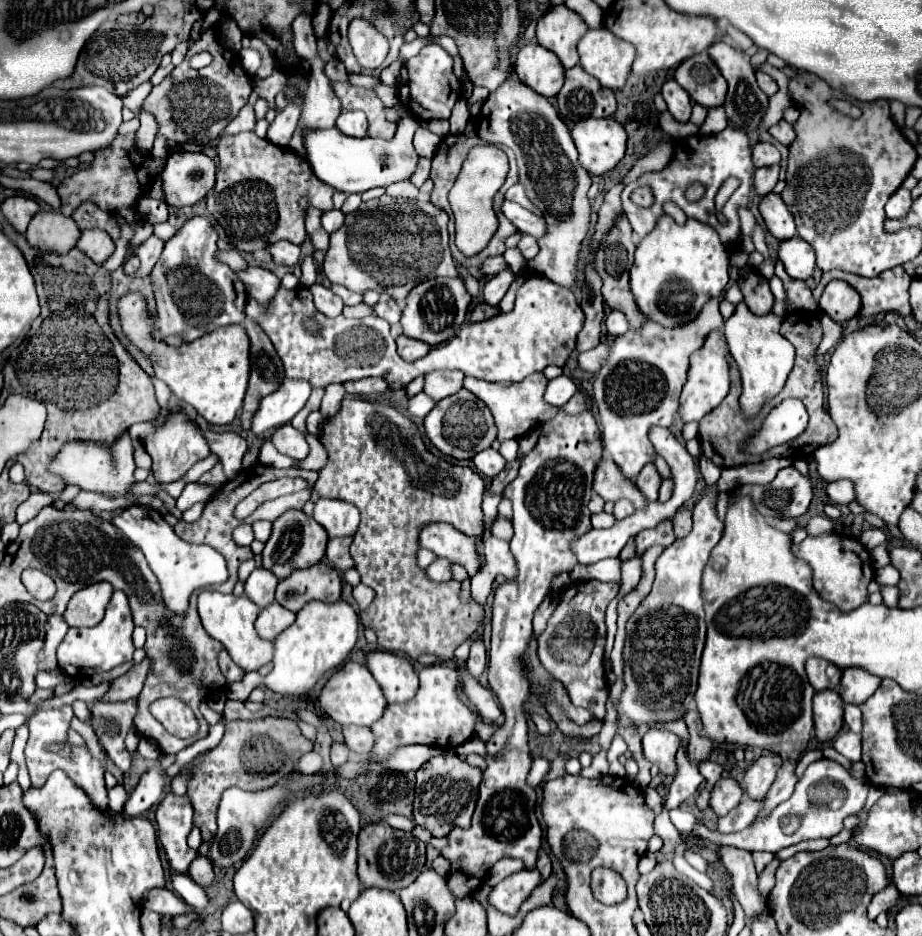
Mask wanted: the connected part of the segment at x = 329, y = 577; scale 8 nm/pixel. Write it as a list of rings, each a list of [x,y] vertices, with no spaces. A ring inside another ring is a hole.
[[[316,563],[282,579],[276,589],[276,601],[296,613],[310,601],[336,603],[340,599],[340,587],[342,579],[338,571],[326,563]]]

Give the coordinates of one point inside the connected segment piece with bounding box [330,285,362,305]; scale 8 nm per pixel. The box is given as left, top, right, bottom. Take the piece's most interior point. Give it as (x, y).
(349, 298)

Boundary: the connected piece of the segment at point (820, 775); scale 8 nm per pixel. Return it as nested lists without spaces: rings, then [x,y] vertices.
[[[820,759],[814,761],[806,773],[798,779],[796,789],[792,797],[786,801],[786,805],[778,805],[772,815],[768,815],[760,823],[752,823],[748,829],[738,831],[738,833],[720,833],[720,831],[710,831],[702,823],[694,827],[694,835],[698,835],[704,841],[712,841],[716,845],[732,845],[738,849],[748,849],[748,851],[770,851],[778,853],[780,849],[788,845],[796,845],[804,839],[830,839],[832,835],[840,833],[844,829],[842,821],[848,815],[860,813],[866,805],[870,783],[868,779],[854,779],[840,763],[830,761],[830,759]]]

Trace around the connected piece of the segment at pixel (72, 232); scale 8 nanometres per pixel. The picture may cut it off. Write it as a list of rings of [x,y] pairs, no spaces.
[[[38,211],[28,225],[26,239],[42,251],[68,253],[80,239],[80,229],[72,217],[64,217],[60,211]]]

